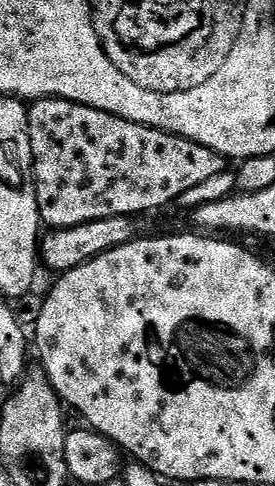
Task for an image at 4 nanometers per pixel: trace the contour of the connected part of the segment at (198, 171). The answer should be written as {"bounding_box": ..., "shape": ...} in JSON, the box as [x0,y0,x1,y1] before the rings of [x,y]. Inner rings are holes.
{"bounding_box":[28,99,226,229],"shape":[[[37,99],[28,107],[28,136],[32,146],[32,173],[36,176],[36,196],[40,221],[45,228],[55,229],[72,226],[86,225],[87,222],[102,221],[103,218],[122,218],[124,216],[139,217],[147,211],[156,211],[167,203],[175,204],[186,193],[186,189],[194,189],[194,185],[202,185],[210,177],[226,170],[225,156],[219,155],[214,149],[206,145],[198,145],[181,135],[172,135],[169,131],[159,131],[157,127],[147,127],[69,99]]]}

